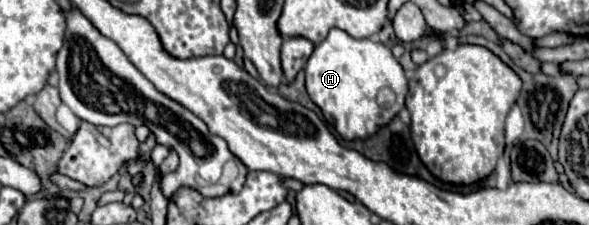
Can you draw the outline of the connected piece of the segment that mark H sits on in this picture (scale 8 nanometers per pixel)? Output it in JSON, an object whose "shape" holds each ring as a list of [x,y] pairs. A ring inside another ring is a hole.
{"shape":[[[332,29],[328,37],[314,47],[304,71],[310,99],[322,109],[326,121],[330,121],[344,139],[374,135],[398,115],[408,93],[404,69],[386,45],[374,43],[372,39],[354,39],[342,29]],[[384,91],[390,91],[394,97],[380,103]]]}

